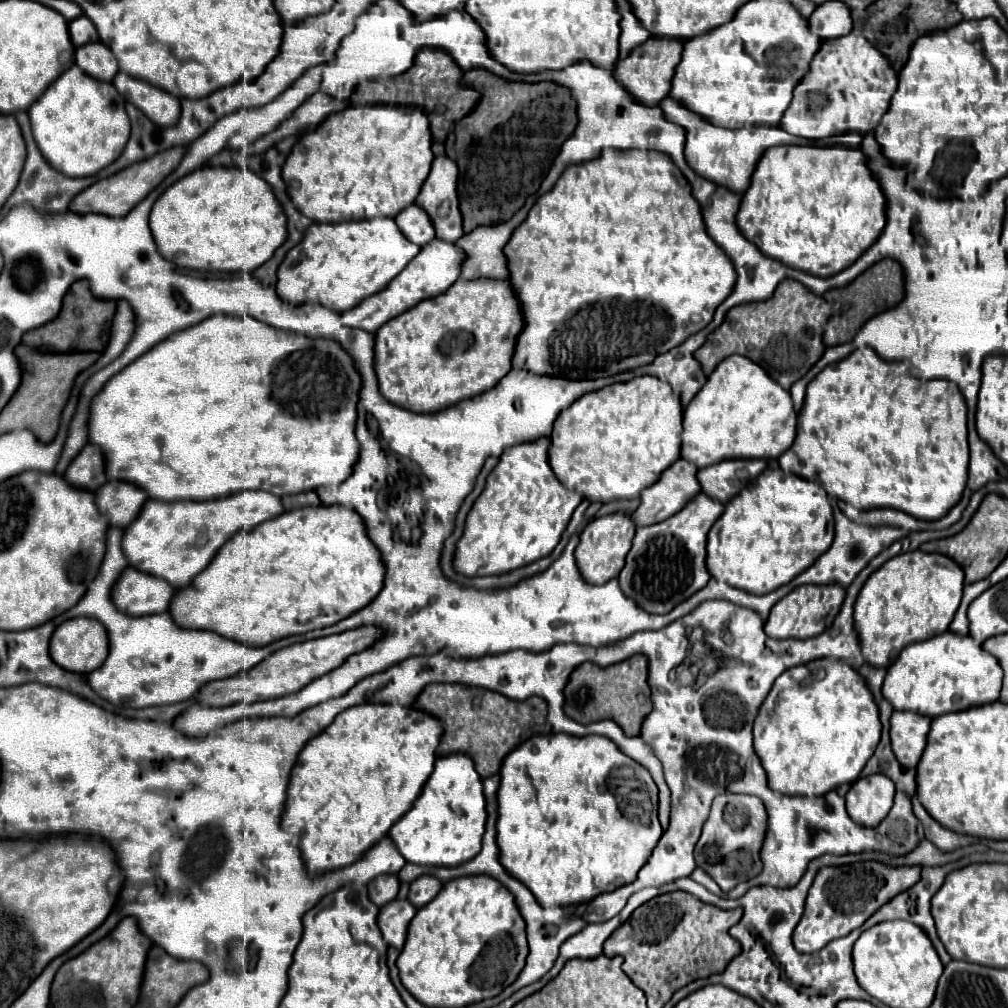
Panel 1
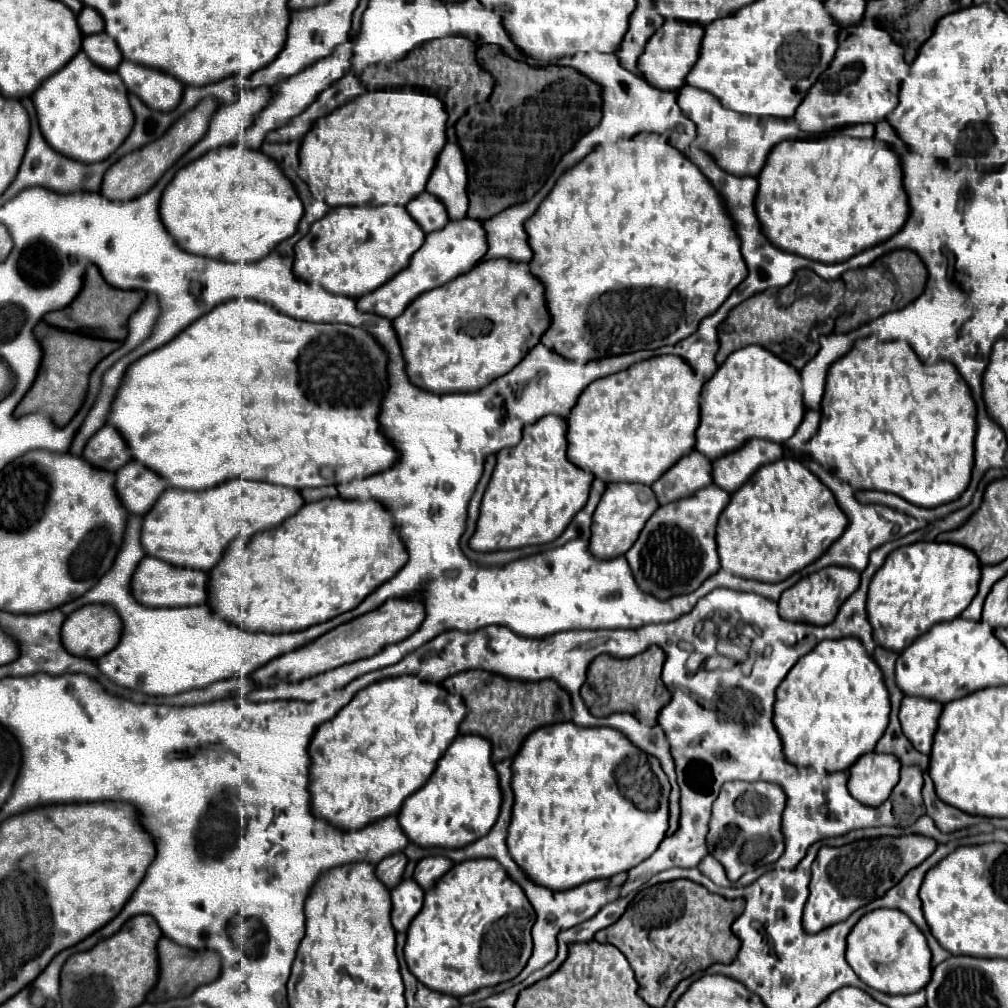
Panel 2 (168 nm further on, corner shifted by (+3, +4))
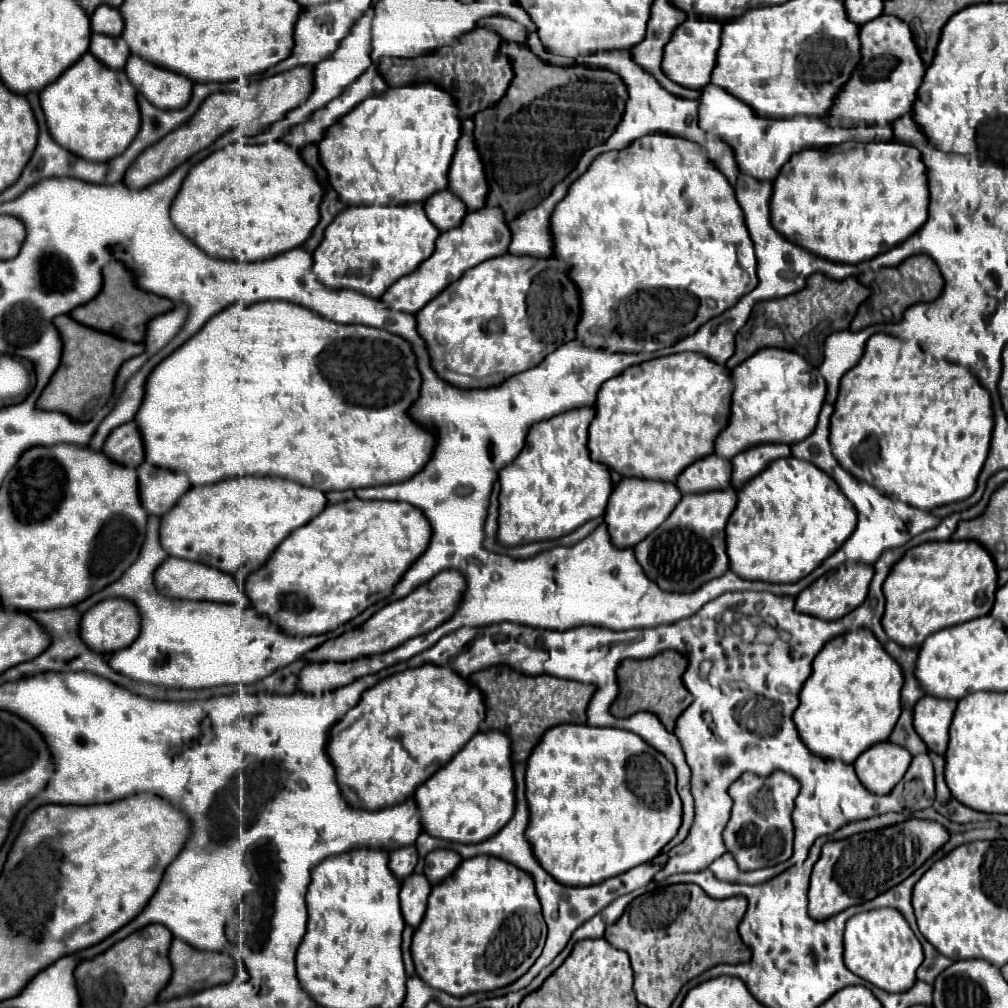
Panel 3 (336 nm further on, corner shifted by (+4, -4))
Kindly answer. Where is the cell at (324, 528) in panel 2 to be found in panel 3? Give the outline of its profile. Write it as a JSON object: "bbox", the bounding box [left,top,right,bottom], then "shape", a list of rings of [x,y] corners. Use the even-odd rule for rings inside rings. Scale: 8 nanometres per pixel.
{"bbox":[244,499,428,637],"shape":[[[350,499],[336,505],[326,505],[320,515],[292,531],[270,555],[270,559],[244,579],[244,591],[252,609],[262,617],[268,617],[284,633],[294,637],[328,633],[354,619],[376,601],[386,599],[398,579],[424,553],[428,541],[428,521],[408,503]]]}

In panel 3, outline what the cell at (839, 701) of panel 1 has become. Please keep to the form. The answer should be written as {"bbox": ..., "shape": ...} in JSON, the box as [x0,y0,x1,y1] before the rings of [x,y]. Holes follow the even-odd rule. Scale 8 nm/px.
{"bbox":[792,629,904,765],"shape":[[[860,629],[828,641],[812,663],[812,673],[800,689],[800,703],[792,715],[802,743],[818,757],[840,759],[848,765],[854,763],[860,753],[890,737],[900,713],[902,683],[904,677],[898,669],[898,663],[882,649],[878,639],[870,631]]]}

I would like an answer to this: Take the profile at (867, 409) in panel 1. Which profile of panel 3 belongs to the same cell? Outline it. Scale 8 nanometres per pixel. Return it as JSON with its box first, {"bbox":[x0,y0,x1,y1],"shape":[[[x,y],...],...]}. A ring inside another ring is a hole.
{"bbox":[830,333,992,509],"shape":[[[876,333],[868,339],[866,349],[862,359],[858,361],[856,367],[852,367],[840,381],[840,391],[838,391],[838,399],[834,403],[834,413],[830,417],[830,445],[832,445],[832,453],[838,459],[838,463],[852,473],[858,481],[864,481],[872,487],[876,487],[878,491],[882,491],[884,495],[890,495],[906,505],[918,507],[918,509],[934,509],[940,505],[948,505],[948,503],[956,503],[956,501],[964,501],[968,499],[974,489],[976,489],[976,479],[978,473],[986,461],[988,455],[988,447],[990,447],[990,433],[992,433],[992,403],[990,403],[990,393],[976,381],[974,373],[962,365],[954,365],[950,361],[932,361],[924,355],[924,351],[918,347],[918,343],[914,341],[902,341],[884,333]]]}

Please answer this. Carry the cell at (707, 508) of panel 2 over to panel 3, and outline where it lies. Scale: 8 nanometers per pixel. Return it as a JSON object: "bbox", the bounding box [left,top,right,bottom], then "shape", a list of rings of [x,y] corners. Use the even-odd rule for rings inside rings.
{"bbox":[634,489,736,593],"shape":[[[720,489],[682,497],[668,519],[634,547],[646,577],[668,593],[692,593],[728,569],[724,527],[736,507],[736,493]]]}

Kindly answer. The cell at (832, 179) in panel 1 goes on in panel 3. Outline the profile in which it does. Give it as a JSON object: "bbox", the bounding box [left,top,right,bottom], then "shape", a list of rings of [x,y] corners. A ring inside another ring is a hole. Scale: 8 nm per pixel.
{"bbox":[770,141,928,263],"shape":[[[896,141],[888,143],[842,143],[824,149],[804,149],[790,157],[774,179],[770,197],[772,227],[790,243],[816,257],[836,263],[862,263],[914,235],[928,217],[926,167],[918,149]]]}

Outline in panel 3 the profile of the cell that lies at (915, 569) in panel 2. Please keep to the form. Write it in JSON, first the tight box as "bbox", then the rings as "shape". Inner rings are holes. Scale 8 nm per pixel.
{"bbox":[882,541,998,647],"shape":[[[932,541],[908,549],[888,573],[882,589],[886,597],[884,631],[900,647],[920,647],[928,635],[944,627],[990,613],[998,587],[994,561],[978,545],[972,541]]]}

